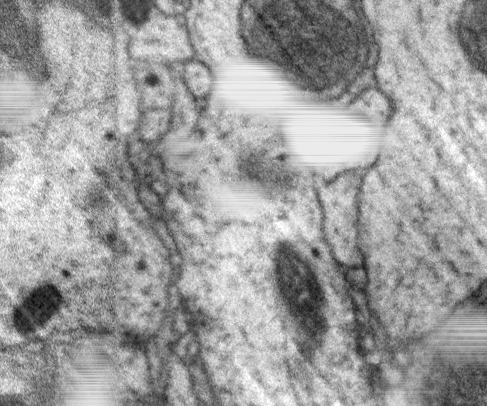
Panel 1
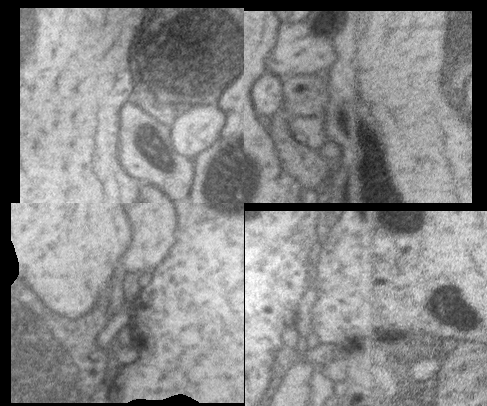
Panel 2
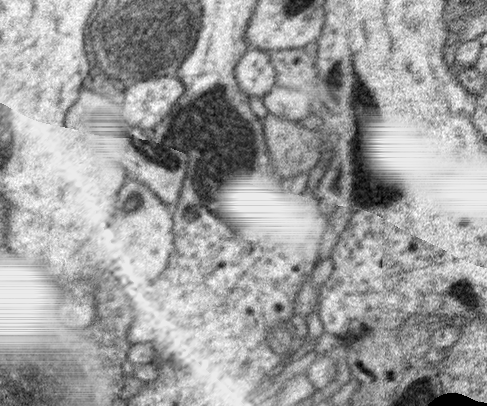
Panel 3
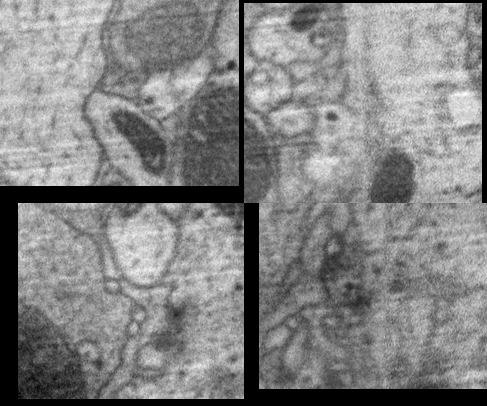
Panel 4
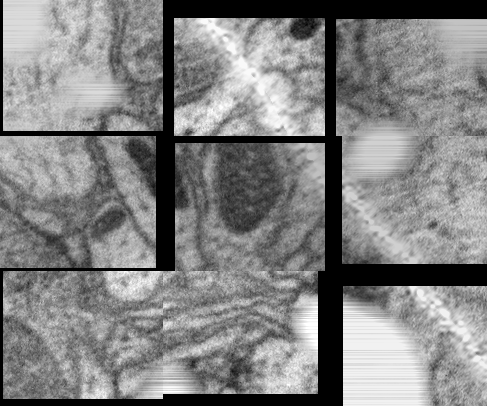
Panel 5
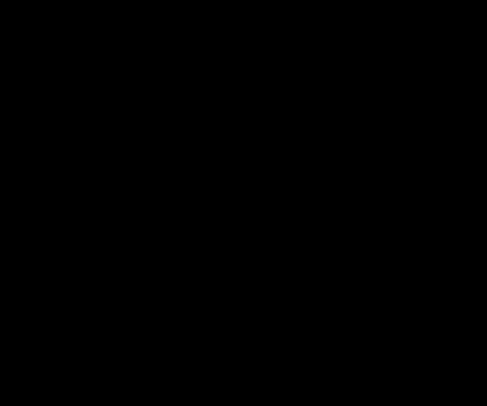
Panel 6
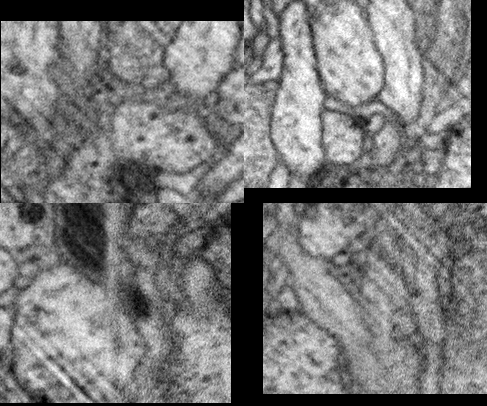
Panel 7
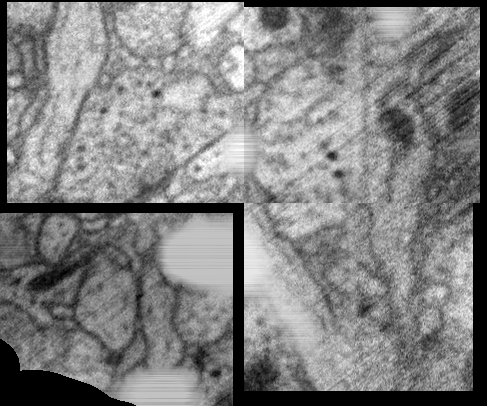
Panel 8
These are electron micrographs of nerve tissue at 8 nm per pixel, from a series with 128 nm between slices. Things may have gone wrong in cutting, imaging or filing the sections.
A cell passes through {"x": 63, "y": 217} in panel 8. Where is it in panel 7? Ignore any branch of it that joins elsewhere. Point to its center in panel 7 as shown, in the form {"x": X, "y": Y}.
{"x": 296, "y": 130}

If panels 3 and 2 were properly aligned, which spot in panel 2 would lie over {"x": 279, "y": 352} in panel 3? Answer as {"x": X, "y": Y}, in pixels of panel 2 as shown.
{"x": 268, "y": 360}

